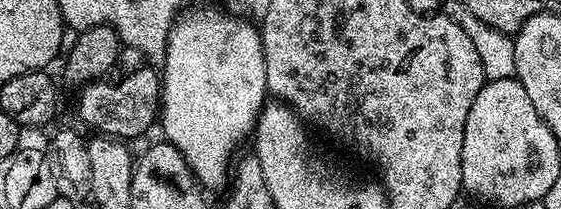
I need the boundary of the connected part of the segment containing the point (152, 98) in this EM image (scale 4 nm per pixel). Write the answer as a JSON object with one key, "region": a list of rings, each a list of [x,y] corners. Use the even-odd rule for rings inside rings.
{"region":[[[144,65],[137,71],[124,75],[119,83],[110,83],[106,79],[94,80],[89,84],[84,84],[80,88],[80,95],[77,101],[77,113],[80,119],[89,127],[97,130],[98,134],[110,138],[119,138],[123,141],[130,141],[141,136],[159,115],[161,99],[161,79],[160,72],[151,65]]]}

